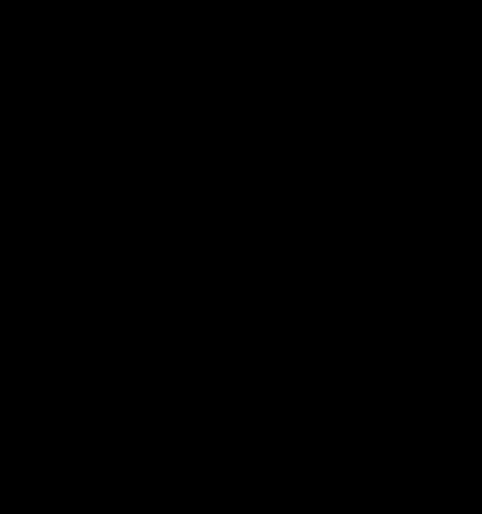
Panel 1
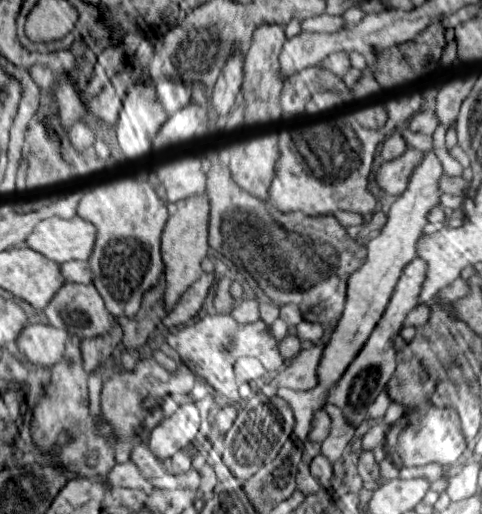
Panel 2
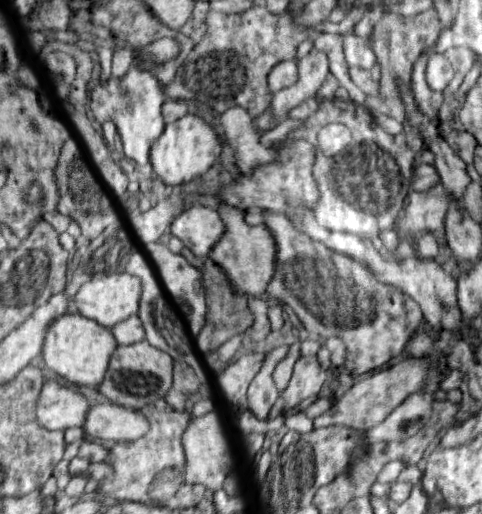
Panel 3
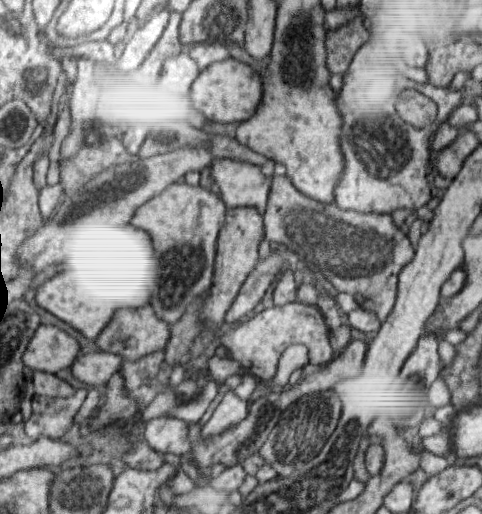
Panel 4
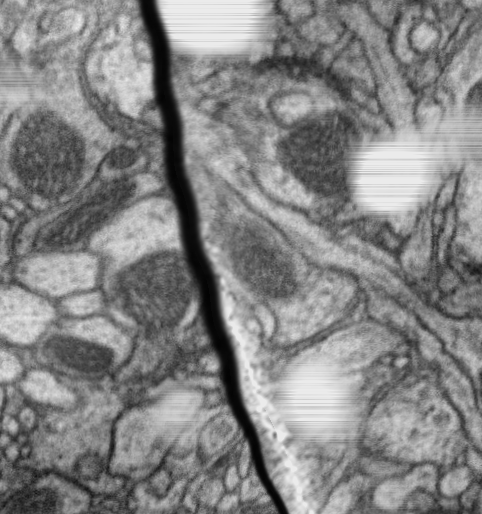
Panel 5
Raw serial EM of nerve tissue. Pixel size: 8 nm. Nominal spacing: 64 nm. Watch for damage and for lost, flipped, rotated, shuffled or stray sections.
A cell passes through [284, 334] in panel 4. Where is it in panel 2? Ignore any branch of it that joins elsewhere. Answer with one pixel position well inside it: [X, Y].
[205, 351]

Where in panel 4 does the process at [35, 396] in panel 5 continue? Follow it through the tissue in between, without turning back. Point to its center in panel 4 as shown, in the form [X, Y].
[94, 369]

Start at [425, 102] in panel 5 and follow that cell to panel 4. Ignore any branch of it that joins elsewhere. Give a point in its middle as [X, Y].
[463, 115]

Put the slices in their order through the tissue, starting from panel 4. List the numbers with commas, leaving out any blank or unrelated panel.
4, 2, 3, 5

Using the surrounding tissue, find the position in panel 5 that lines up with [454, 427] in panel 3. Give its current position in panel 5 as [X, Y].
[401, 391]

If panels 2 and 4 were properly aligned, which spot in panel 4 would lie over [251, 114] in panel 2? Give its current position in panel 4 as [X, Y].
[289, 71]

